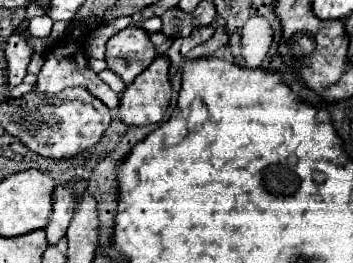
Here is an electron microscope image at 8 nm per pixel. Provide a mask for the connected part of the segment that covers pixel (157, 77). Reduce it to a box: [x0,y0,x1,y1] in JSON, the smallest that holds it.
[117,56,169,126]

